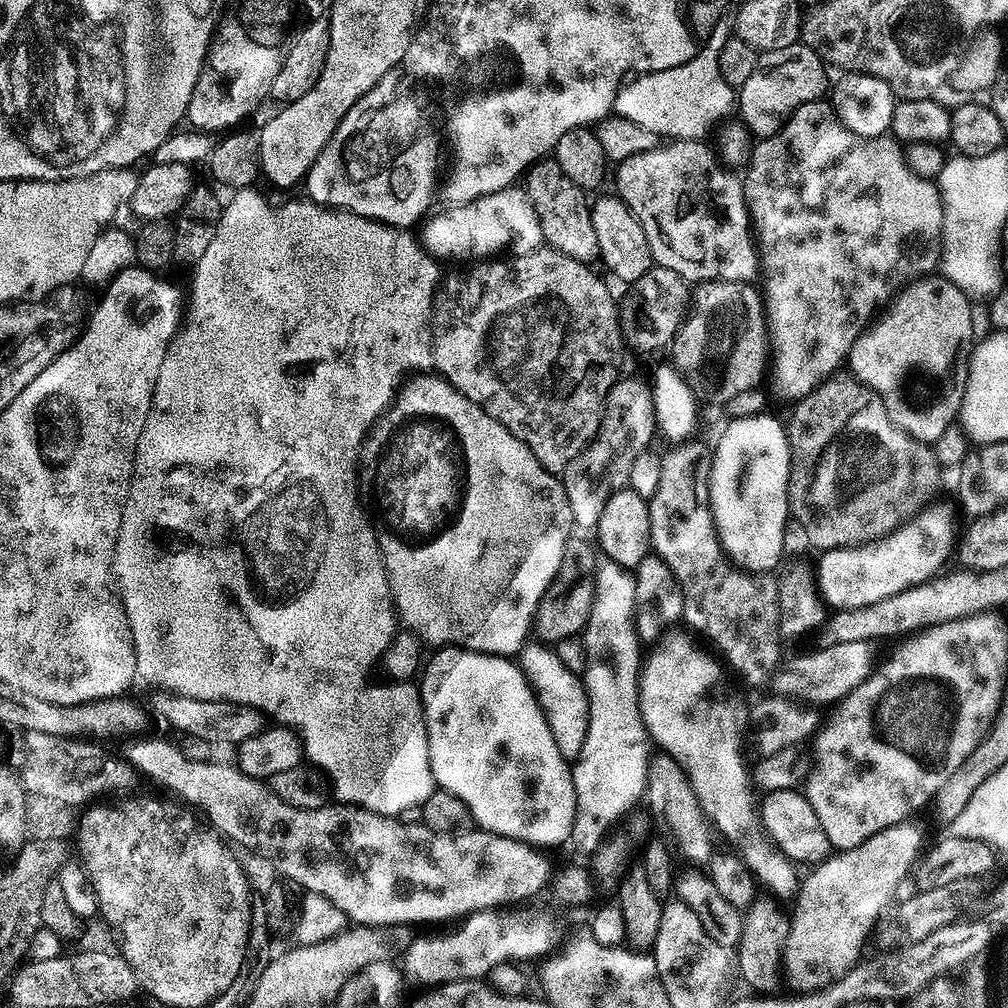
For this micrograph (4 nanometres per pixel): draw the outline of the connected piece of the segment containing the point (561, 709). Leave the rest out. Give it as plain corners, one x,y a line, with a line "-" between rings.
540,642
525,644
518,654
518,663
525,678
528,679
529,686
536,694
540,709
544,711
544,717
550,726
550,734
554,734
554,742
558,742
562,758
575,762
579,758
583,743
586,742
588,729
588,695
584,692
583,679
566,670
566,666
558,662
555,651

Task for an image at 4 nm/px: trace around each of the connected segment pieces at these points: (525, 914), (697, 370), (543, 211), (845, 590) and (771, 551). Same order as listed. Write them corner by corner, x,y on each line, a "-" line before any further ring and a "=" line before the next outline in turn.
505,906
486,912
471,912
455,925
457,928
453,932
417,935
402,954
403,979
409,985
424,984
420,986
439,986
455,980
483,981
503,964
536,960
539,956
551,957
561,947
564,928
554,913
544,908
528,907
532,906
=
711,280
695,285
690,296
688,315
676,331
670,345
671,363
677,372
687,380
697,397
713,400
720,406
727,405
730,398
746,394
746,390
759,388
766,380
770,368
770,325
766,319
766,304
755,292
752,284
737,280
=
543,158
529,165
522,176
522,187
527,192
534,206
534,214
538,214
538,222
542,226
544,244
557,248
575,260
595,261
600,255
598,237
594,234
592,209
585,189
574,186
566,174
562,174
562,166
554,158
=
935,508
909,520
882,540
860,544
857,548
821,551
820,561
814,567
815,590
821,601
832,610
865,608
935,577
936,570
954,548
952,516
944,508
=
769,414
750,418
729,419
724,433
720,436
712,452
712,473
710,474
710,496
712,517
716,523
716,533
728,559
737,568
746,572
768,574
782,560
782,530
790,519
788,506
788,479
792,469
792,451
788,445
788,434
783,423
779,424

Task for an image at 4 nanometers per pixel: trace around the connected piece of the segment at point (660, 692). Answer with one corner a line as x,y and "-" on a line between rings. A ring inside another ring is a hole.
665,635
658,646
651,649
652,654
649,658
647,655
640,669
640,713
648,728
651,743
663,755
674,758
674,762
682,766
694,794
698,794
698,802
707,814
711,827
733,844
729,845
756,877
757,885
761,889
769,888
773,897
781,896
782,899
791,901
798,892
797,865
782,855
768,839
760,822
757,797
752,797
754,784
750,779
750,764
748,768
744,761
743,744
746,744
746,733
750,728
749,705
744,705
739,694
724,681
725,669
715,655
707,656
691,640
691,635
672,635

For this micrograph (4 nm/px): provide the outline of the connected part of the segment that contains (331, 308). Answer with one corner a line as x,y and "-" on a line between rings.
249,187
235,189
229,196
232,197
226,200
223,205
214,239
210,241
210,246
206,246
206,254
202,256
199,263
200,277
196,280
196,290
193,298
192,296
190,298
186,319
183,321
180,331
176,333
176,336
168,345
166,358
162,358
162,370
158,370
158,382
154,386
154,398
150,406
150,414
146,418
146,426
142,430
142,438
136,451
132,485
128,491
126,506
122,514
122,526
118,530
118,542
116,543
112,571
115,573
114,580
118,585
118,595
122,606
126,610
126,618
130,622
130,634
134,638
136,675
141,681
144,679
149,680
152,684
157,684
160,687
158,689
163,690
165,693
176,693
186,698
245,704
251,708
256,708
265,717
271,718
273,716
274,719
272,720
277,725
291,728
300,737
304,745
307,763
313,769
321,768
328,775
328,780
332,783
332,792
336,795
333,797
339,803
351,804
353,808
365,808
370,812
377,812
379,816
399,818
404,812
419,809
420,805
426,802
426,798
430,798
430,794
436,788
436,780
432,777
432,771
430,770
428,735
424,725
422,702
418,698
413,699
412,720
404,720
404,696
400,693
401,685
399,683
372,684
368,688
367,676
371,674
372,667
379,660
381,663
382,657
391,648
393,640
396,639
398,615
396,605
392,599
392,587
388,581
388,571
384,565
384,555
380,553
380,543
376,537
377,525
374,523
369,509
365,505
365,509
360,505
360,496
356,493
356,488
358,489
358,473
362,467
362,449
366,437
372,431
378,418
384,416
392,408
402,385
405,383
406,377
404,378
404,375
407,372
416,374
421,370
428,370
433,367
430,347
432,334
428,319
430,316
429,309
433,307
438,295
438,285
442,280
440,268
436,265
438,260
435,255
424,247
417,237
416,240
412,237
413,233
411,231
403,228
393,228
392,225
383,224
380,220
371,220
353,212
331,210
321,204
314,204
307,198
288,200
285,204
280,204
276,209
272,209
262,197
252,193

